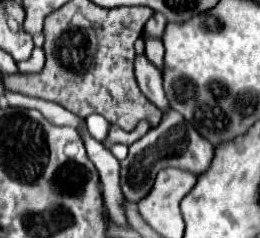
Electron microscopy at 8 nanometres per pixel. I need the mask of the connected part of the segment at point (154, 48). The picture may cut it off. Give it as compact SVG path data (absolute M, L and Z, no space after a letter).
M146 42L146 58L162 72L164 70L164 46L162 46L162 42Z

